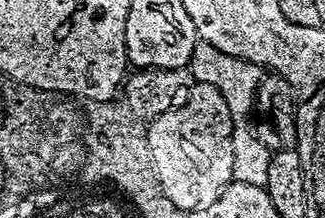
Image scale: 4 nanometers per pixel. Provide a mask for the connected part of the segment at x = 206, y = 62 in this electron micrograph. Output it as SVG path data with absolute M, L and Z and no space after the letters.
M196 44L189 66L196 82L201 85L212 85L221 91L225 103L231 112L233 131L233 178L241 183L266 186L269 179L269 163L272 150L261 143L261 139L255 134L252 117L255 104L255 94L259 92L259 83L265 73L258 65L237 59L233 55L225 55L225 51L217 51L217 47Z

